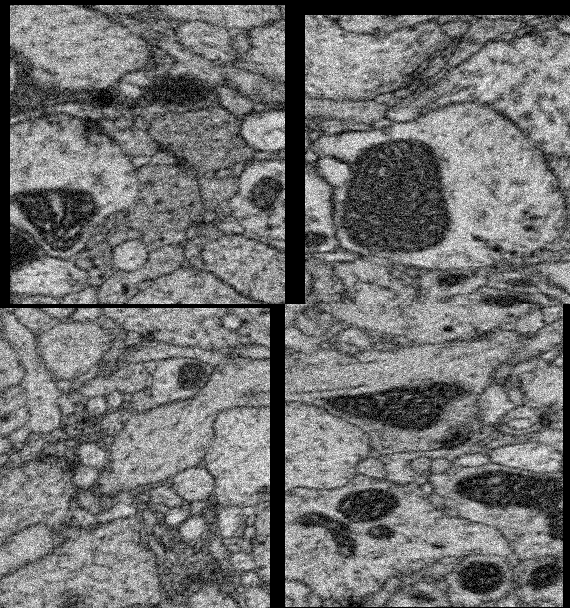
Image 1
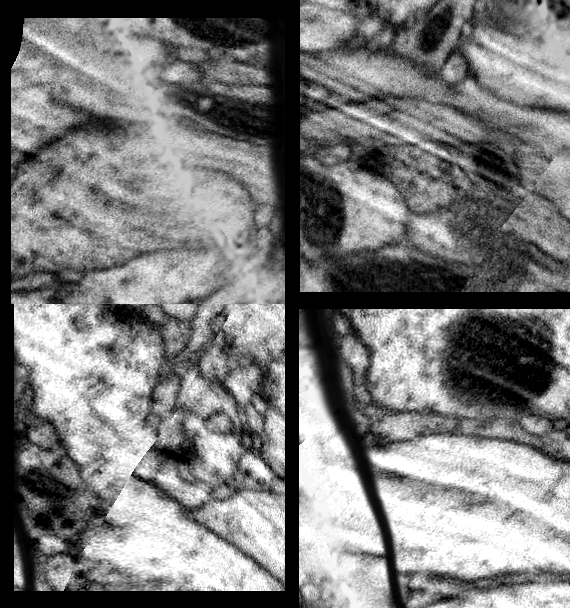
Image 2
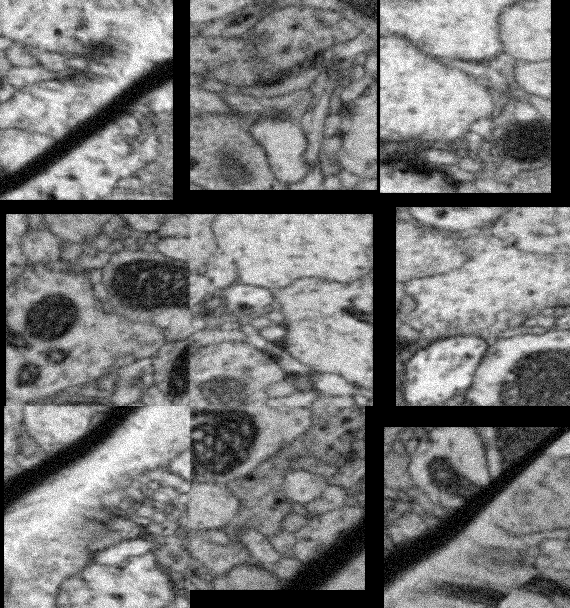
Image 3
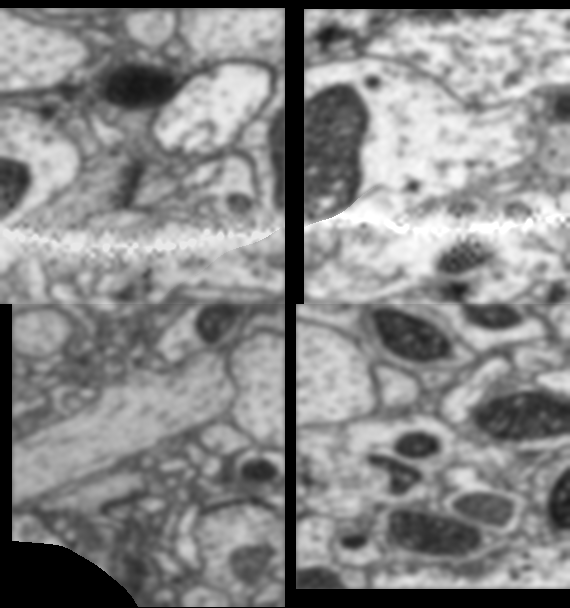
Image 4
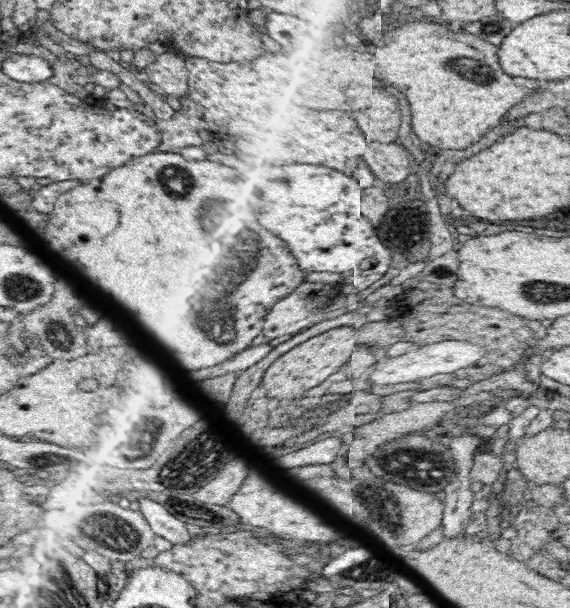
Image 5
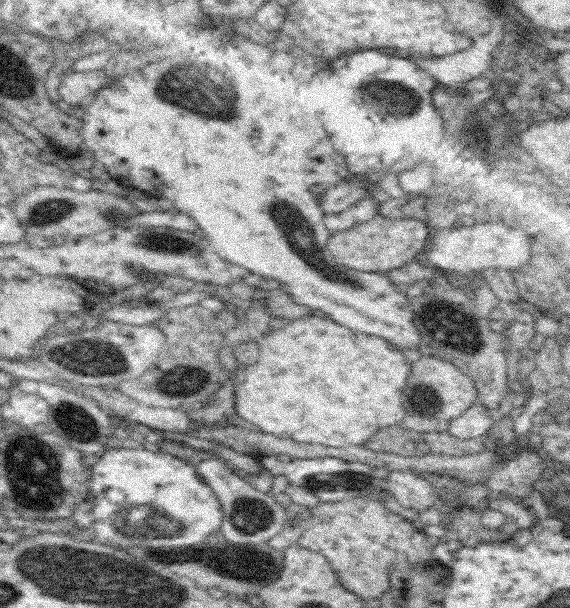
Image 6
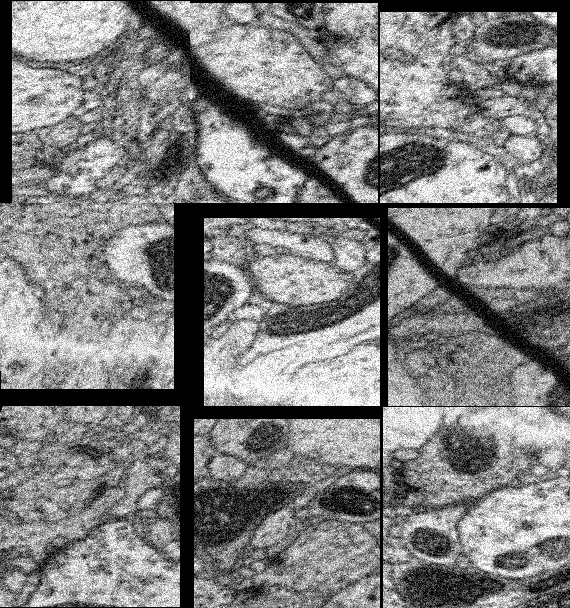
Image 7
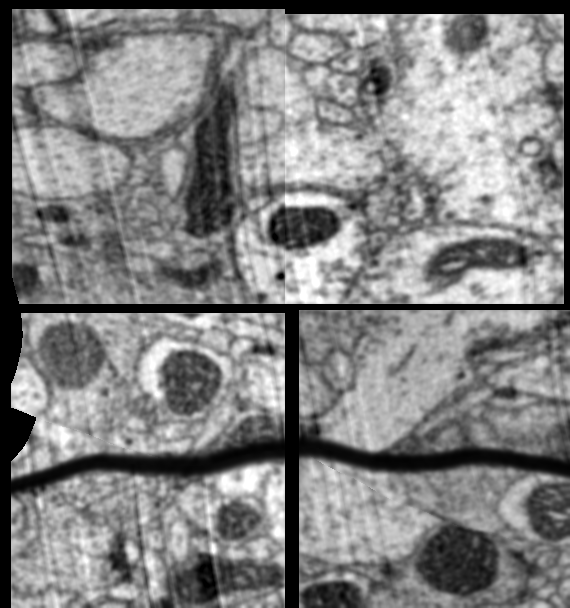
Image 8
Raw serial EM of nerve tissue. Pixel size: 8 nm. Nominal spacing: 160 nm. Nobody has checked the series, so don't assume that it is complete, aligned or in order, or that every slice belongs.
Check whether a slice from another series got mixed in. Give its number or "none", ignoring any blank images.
2

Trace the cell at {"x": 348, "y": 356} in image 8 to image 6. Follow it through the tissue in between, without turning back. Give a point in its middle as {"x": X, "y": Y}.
{"x": 345, "y": 195}

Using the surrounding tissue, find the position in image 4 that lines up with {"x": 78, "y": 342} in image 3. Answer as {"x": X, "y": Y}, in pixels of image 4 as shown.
{"x": 441, "y": 466}

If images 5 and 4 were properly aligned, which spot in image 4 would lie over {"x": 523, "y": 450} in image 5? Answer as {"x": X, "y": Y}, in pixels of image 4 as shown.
{"x": 51, "y": 332}

